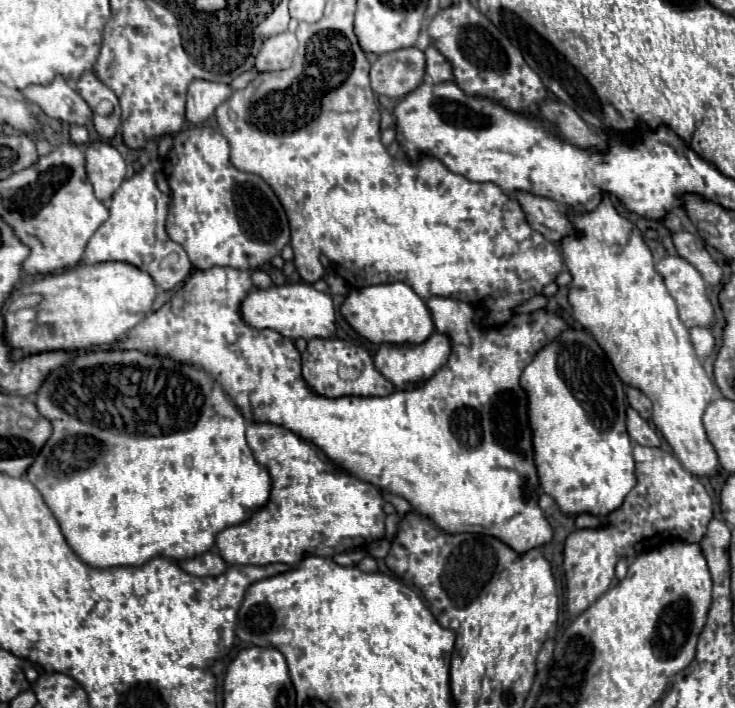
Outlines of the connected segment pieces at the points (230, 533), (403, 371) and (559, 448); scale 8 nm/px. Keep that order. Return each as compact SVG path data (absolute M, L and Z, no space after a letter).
M264 423L264 425L254 425L256 433L246 435L248 445L254 451L254 457L260 465L268 467L270 477L272 477L272 493L270 501L266 507L256 511L250 521L238 525L238 527L228 527L216 537L216 547L220 555L224 555L224 561L230 565L268 565L268 563L286 563L286 565L298 565L306 555L316 555L316 557L334 557L342 551L348 549L358 549L364 547L366 541L378 541L384 537L384 509L382 505L386 503L380 489L372 487L370 483L364 483L356 479L354 475L334 471L332 463L322 463L316 451L304 443L298 435L292 431L286 431L278 425Z
M434 333L428 341L424 341L422 345L380 345L376 355L374 355L374 363L376 369L396 387L402 389L408 383L420 383L420 381L428 381L446 361L450 355L450 343L446 335Z
M564 331L524 369L520 383L528 391L528 415L534 431L532 443L536 469L544 493L548 493L568 517L578 517L582 513L606 517L616 511L636 485L636 473L632 441L626 431L626 399L622 381L614 373L602 347L584 331Z

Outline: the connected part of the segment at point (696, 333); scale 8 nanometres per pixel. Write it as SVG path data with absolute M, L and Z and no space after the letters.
M692 327L690 339L692 339L692 345L700 357L706 357L714 349L714 337L706 327Z

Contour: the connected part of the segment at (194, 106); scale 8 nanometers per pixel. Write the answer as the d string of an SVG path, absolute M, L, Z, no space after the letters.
M192 81L188 87L188 105L186 119L190 123L204 123L210 119L218 105L222 105L232 95L232 87L226 83L210 83L210 81Z

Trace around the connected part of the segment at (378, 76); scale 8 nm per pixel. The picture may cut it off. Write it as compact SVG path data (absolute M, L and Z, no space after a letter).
M408 47L380 55L372 63L370 81L374 93L386 95L390 99L402 99L422 83L424 73L426 73L424 51Z

